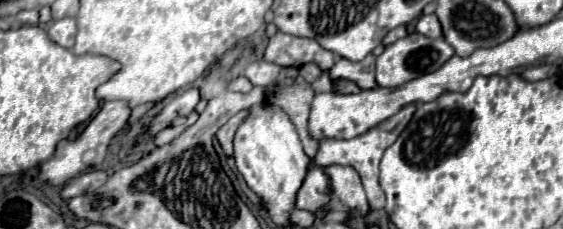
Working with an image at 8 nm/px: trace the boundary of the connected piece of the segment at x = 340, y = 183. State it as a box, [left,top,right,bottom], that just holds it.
[320,165,368,213]

